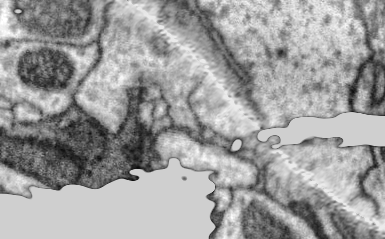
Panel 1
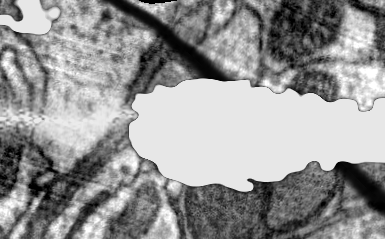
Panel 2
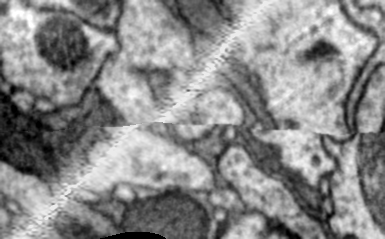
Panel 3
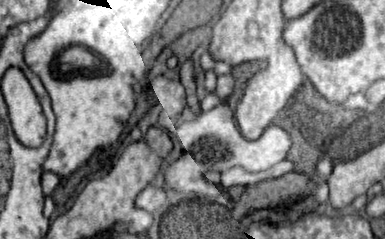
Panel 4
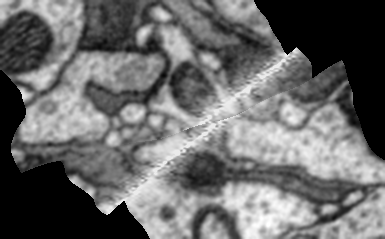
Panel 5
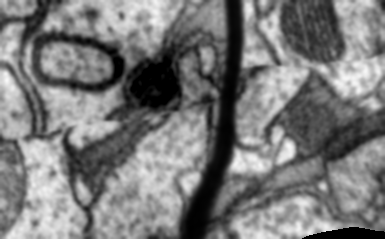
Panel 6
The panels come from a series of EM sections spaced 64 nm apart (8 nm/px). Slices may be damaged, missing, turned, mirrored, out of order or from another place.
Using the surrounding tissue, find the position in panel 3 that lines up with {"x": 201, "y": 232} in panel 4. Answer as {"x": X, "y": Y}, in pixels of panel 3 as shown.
{"x": 171, "y": 229}

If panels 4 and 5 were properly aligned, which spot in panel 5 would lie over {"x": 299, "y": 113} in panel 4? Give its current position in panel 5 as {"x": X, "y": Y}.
{"x": 117, "y": 32}

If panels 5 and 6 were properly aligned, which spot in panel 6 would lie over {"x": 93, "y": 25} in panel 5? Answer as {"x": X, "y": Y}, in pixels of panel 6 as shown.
{"x": 322, "y": 101}

